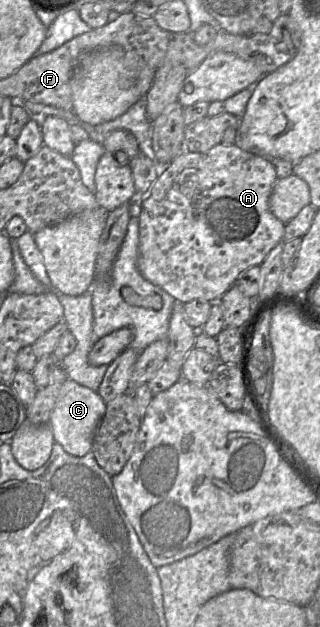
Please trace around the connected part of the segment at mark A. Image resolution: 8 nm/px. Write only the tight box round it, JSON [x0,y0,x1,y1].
[137,144,284,303]

